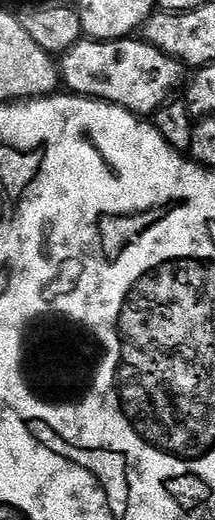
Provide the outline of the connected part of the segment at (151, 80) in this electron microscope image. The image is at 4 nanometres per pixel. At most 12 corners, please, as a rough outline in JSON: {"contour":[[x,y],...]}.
{"contour":[[84,38],[66,91],[154,117],[184,65],[142,38]]}

